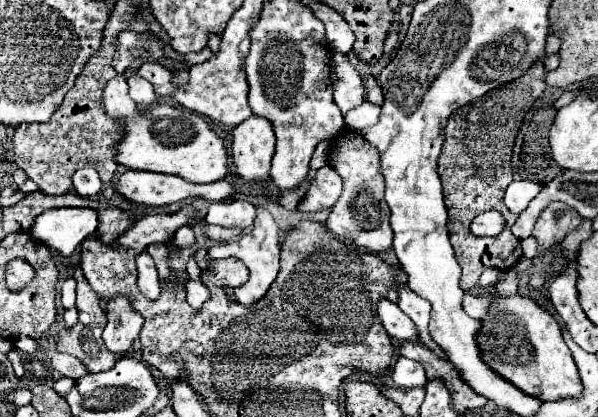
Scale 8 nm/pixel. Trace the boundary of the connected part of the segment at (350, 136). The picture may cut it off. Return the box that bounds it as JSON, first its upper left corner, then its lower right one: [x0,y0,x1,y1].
[328,128,392,252]

